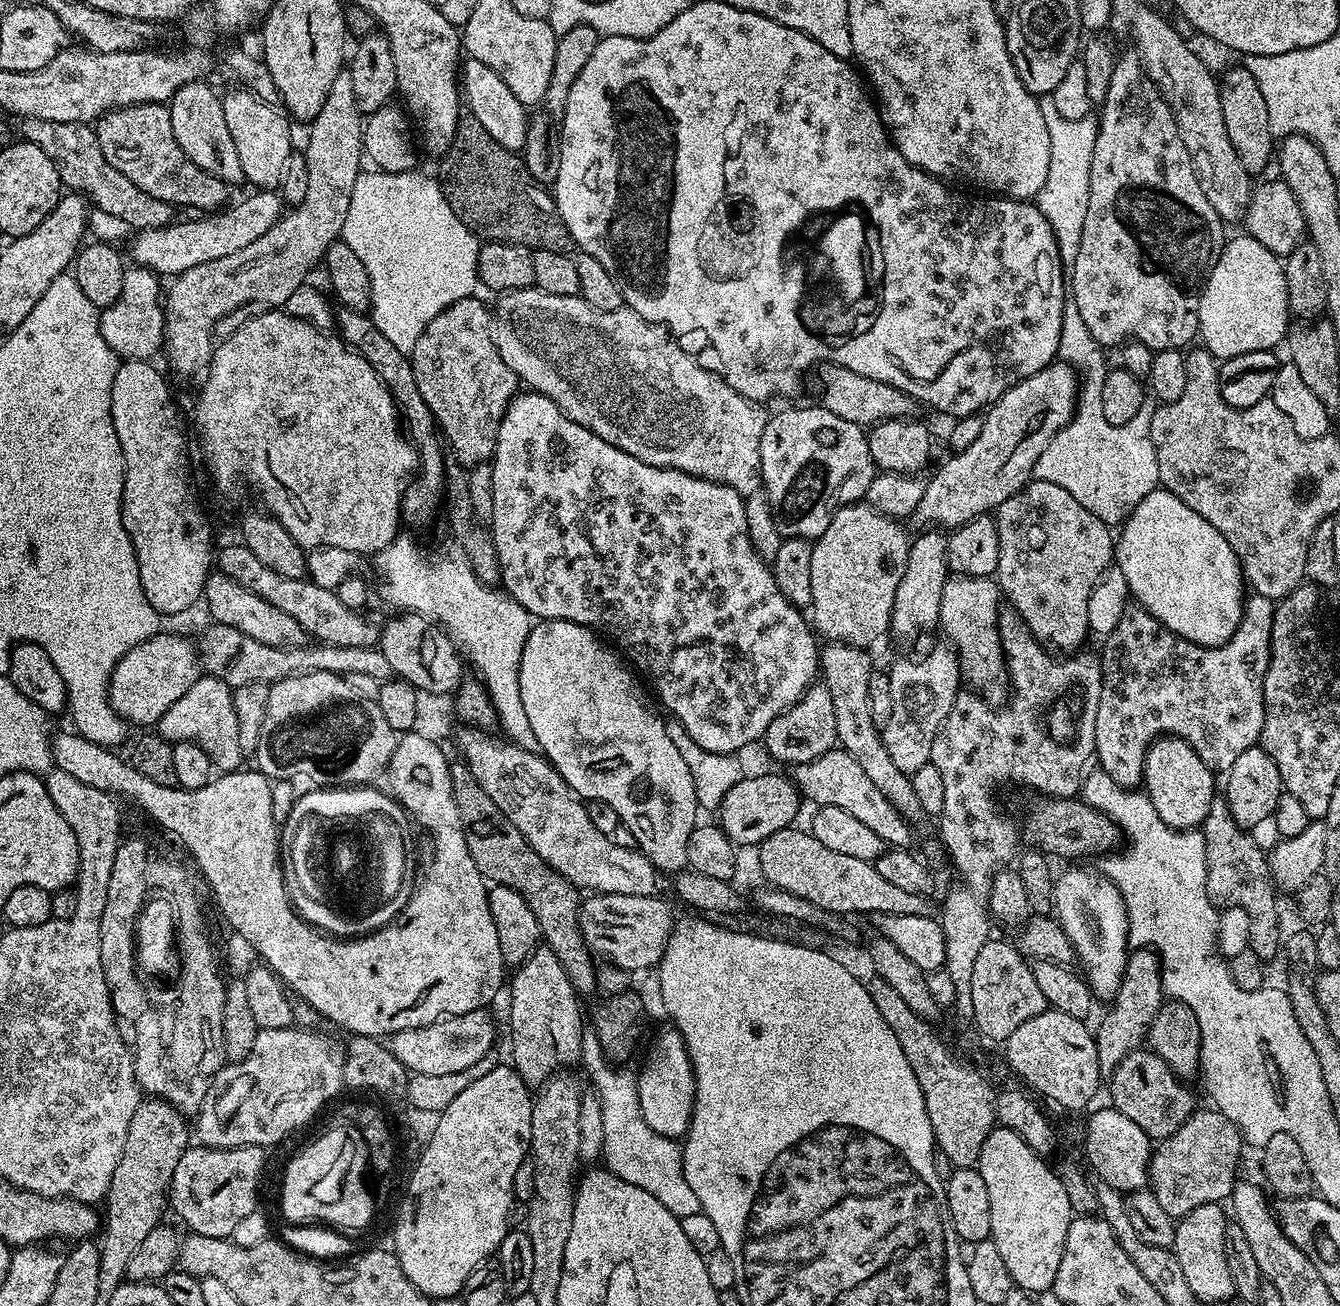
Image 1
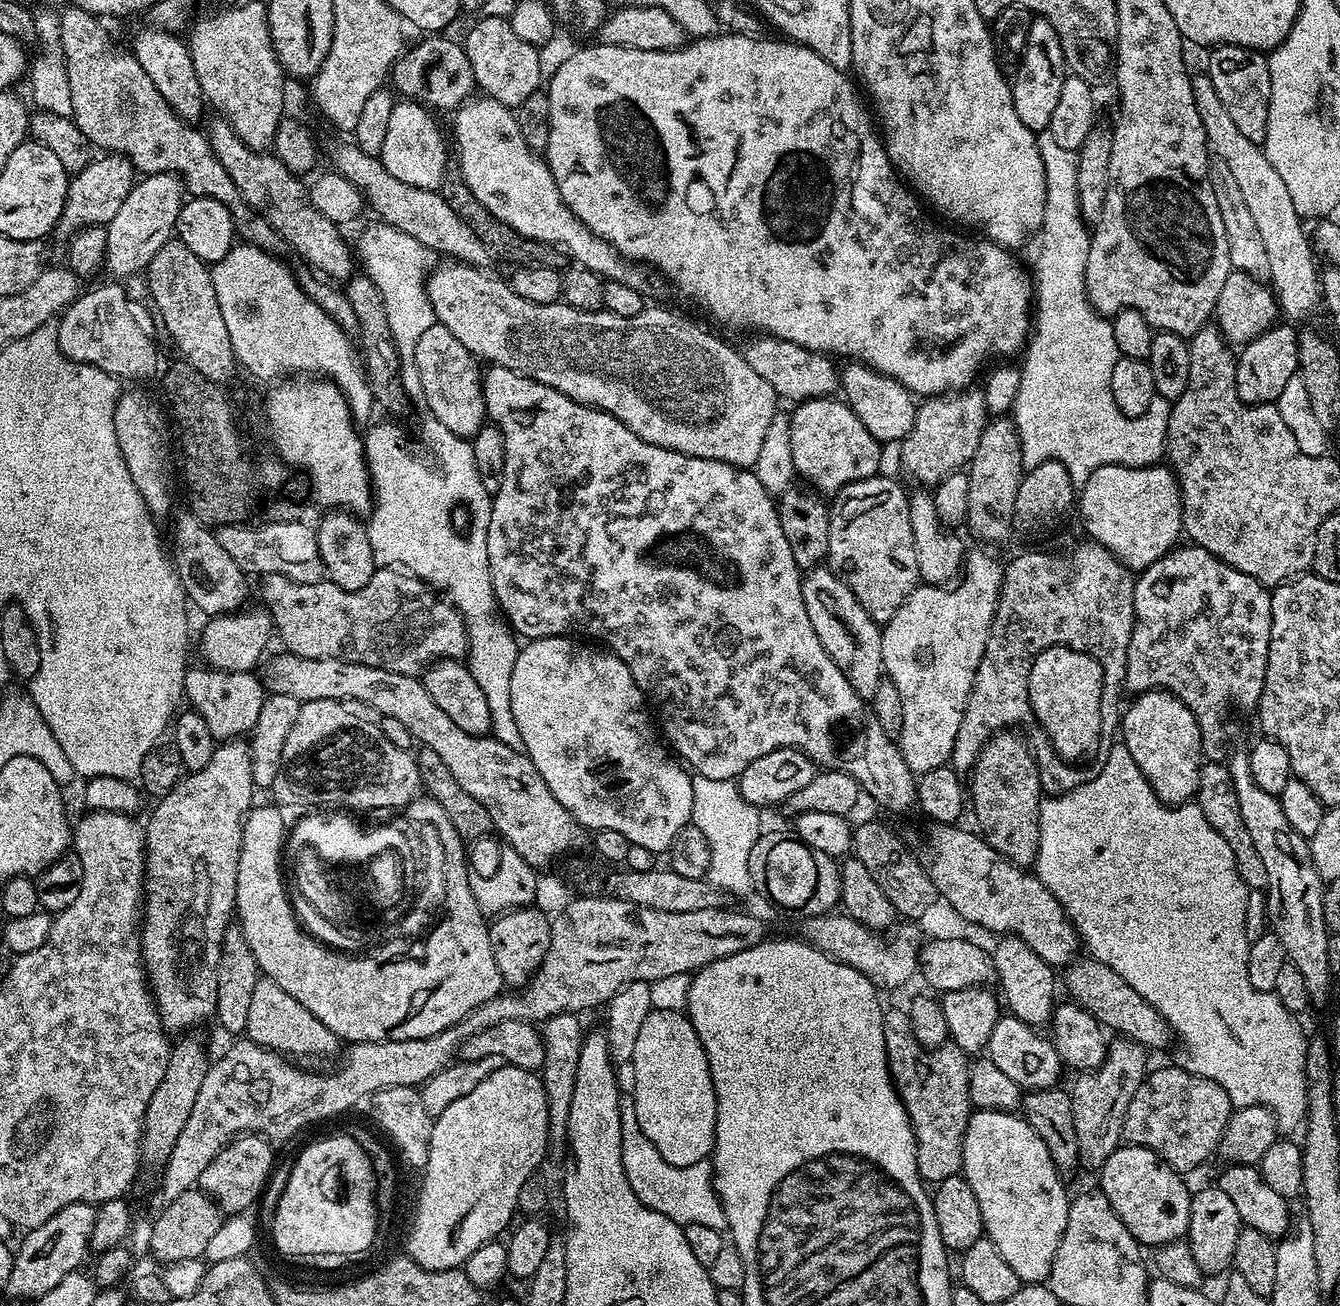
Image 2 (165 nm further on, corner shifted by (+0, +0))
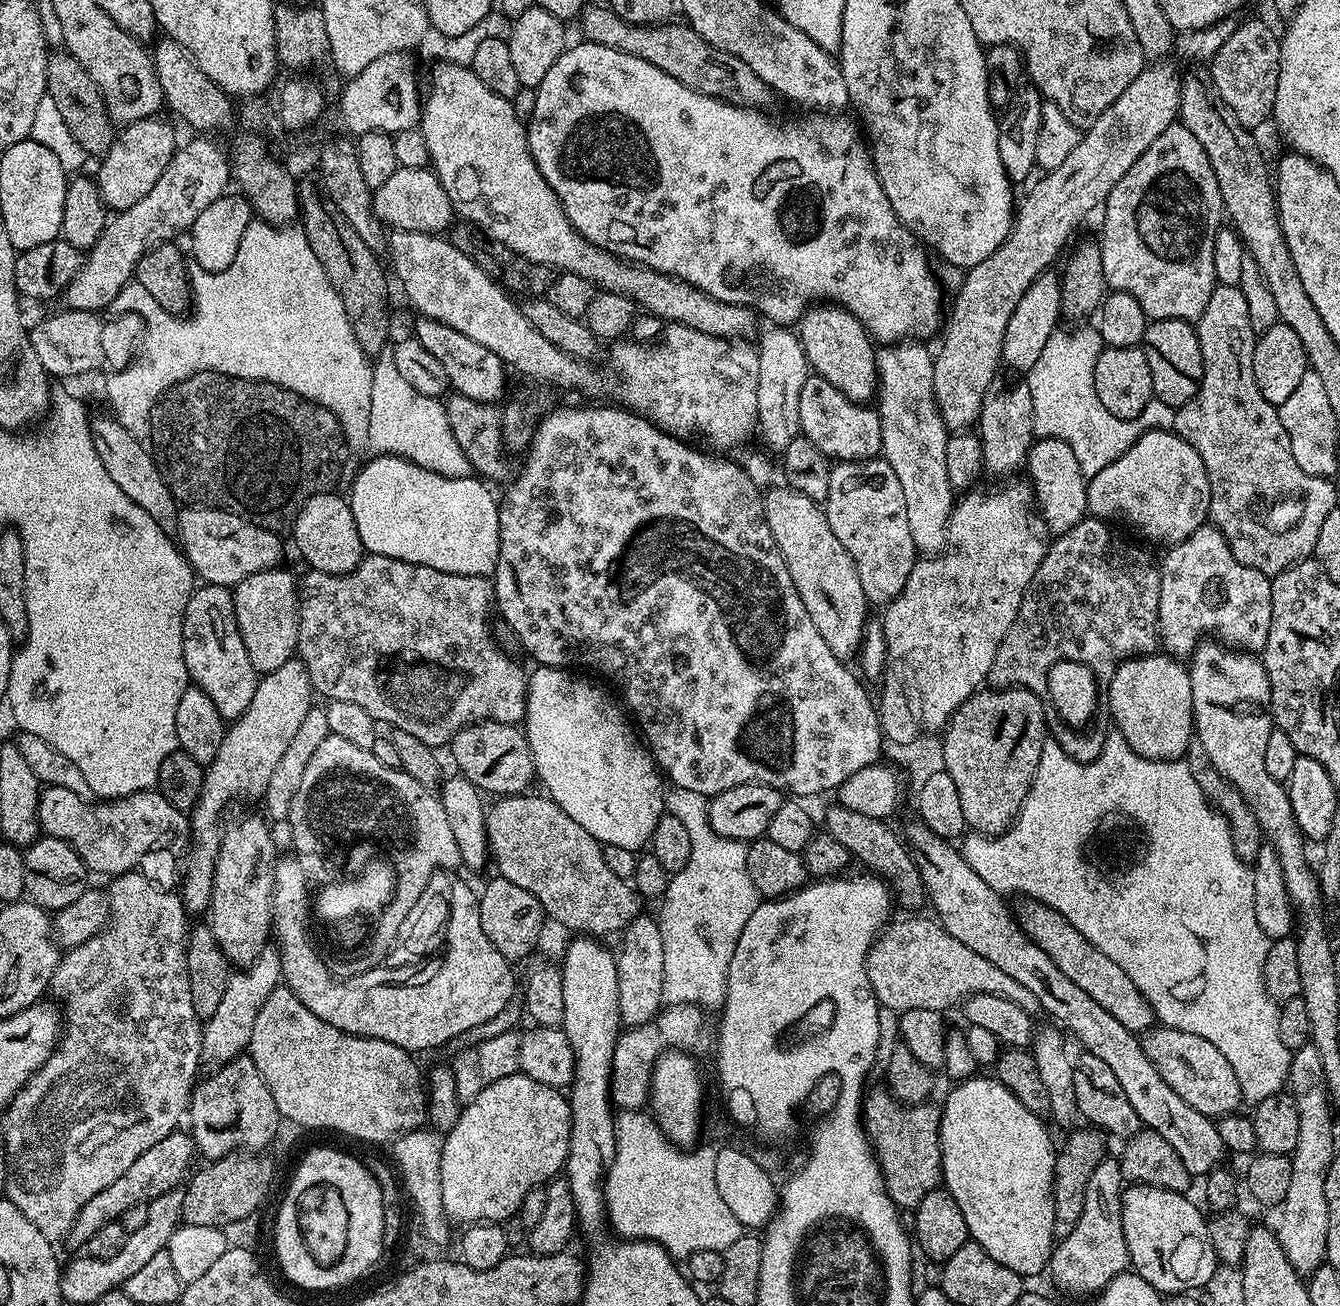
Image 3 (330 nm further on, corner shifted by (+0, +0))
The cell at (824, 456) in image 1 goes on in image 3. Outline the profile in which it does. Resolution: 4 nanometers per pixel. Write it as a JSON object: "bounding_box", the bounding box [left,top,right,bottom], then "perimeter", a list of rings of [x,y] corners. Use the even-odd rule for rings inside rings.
{"bounding_box":[798,375,882,462],"perimeter":[[[809,375],[802,386],[802,398],[798,398],[800,431],[824,456],[832,462],[871,460],[882,452],[882,426],[880,413],[864,402],[846,398],[840,390],[834,390],[826,378]]]}

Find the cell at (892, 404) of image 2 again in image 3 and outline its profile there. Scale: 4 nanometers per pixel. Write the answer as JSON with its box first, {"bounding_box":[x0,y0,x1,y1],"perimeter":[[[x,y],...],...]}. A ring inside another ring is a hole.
{"bounding_box":[798,303,877,402],"perimeter":[[[817,303],[809,307],[803,318],[798,321],[798,335],[802,350],[808,359],[809,369],[815,375],[826,378],[826,382],[830,382],[834,390],[840,390],[846,398],[857,402],[871,401],[871,396],[873,399],[877,395],[877,349],[872,337],[854,314],[850,314],[839,304]]]}

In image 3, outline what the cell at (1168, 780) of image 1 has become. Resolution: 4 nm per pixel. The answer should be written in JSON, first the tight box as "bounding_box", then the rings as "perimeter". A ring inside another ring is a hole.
{"bounding_box":[1106,654,1194,760],"perimeter":[[[1141,654],[1122,661],[1114,670],[1114,678],[1106,681],[1108,688],[1108,712],[1112,715],[1115,731],[1126,738],[1132,752],[1151,760],[1178,760],[1188,755],[1188,747],[1194,743],[1192,722],[1192,687],[1190,674],[1179,659],[1167,654]]]}

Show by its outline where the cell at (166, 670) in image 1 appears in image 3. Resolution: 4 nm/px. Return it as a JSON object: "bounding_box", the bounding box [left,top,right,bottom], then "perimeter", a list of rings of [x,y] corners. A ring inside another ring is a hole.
{"bounding_box":[232,566,300,674],"perimeter":[[[284,566],[267,568],[258,574],[250,574],[250,578],[242,578],[232,588],[234,598],[234,614],[236,625],[242,634],[242,642],[246,642],[246,650],[250,654],[250,662],[256,667],[257,673],[263,674],[278,670],[286,661],[297,655],[296,643],[300,629],[300,589],[297,577],[291,576]]]}

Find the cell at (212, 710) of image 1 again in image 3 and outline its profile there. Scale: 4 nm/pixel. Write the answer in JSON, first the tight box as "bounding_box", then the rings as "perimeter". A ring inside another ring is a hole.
{"bounding_box":[182,583,258,722],"perimeter":[[[205,583],[193,587],[190,602],[186,602],[186,614],[182,626],[182,658],[186,662],[189,681],[210,697],[210,702],[214,702],[218,714],[222,714],[226,722],[237,720],[239,716],[246,714],[246,706],[250,706],[250,701],[254,699],[258,673],[250,662],[246,642],[242,642],[242,634],[236,625],[232,588]]]}

